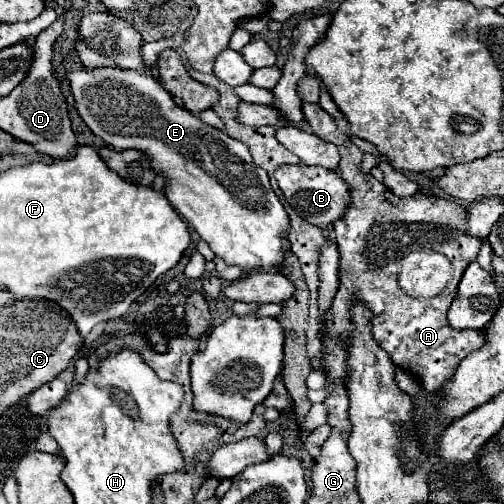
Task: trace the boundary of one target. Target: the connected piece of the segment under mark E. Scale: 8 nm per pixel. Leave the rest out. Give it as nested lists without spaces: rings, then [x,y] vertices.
[[[81,68],[67,70],[67,80],[75,98],[77,114],[95,136],[103,138],[103,142],[115,150],[141,150],[151,156],[151,160],[163,162],[151,164],[151,170],[165,178],[163,192],[167,200],[217,256],[221,256],[227,264],[241,266],[243,272],[251,272],[253,268],[279,268],[287,248],[289,218],[269,184],[267,172],[253,164],[245,144],[233,140],[223,130],[205,124],[201,118],[173,102],[171,94],[159,84],[151,70]]]

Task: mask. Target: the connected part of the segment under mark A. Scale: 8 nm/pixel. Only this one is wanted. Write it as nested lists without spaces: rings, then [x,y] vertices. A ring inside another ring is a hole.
[[[303,104],[303,114],[315,136],[321,136],[325,142],[331,142],[341,152],[339,176],[351,186],[351,202],[343,218],[333,224],[335,240],[341,248],[341,278],[339,292],[331,304],[333,314],[333,336],[343,338],[345,348],[349,344],[349,336],[343,330],[351,330],[353,324],[349,320],[351,300],[357,296],[363,300],[373,312],[373,338],[377,344],[389,354],[393,364],[405,370],[411,378],[415,378],[427,392],[435,394],[441,384],[453,376],[459,362],[473,350],[481,348],[485,338],[483,330],[453,330],[447,324],[447,310],[457,294],[457,284],[469,266],[477,258],[481,248],[481,240],[473,238],[465,232],[465,208],[447,198],[425,196],[421,192],[399,198],[383,184],[379,184],[371,174],[363,174],[359,164],[363,160],[363,152],[337,130],[333,118],[321,110],[317,104]],[[417,248],[431,248],[435,252],[445,254],[453,264],[453,280],[447,288],[427,300],[417,300],[407,296],[397,284],[397,266],[405,252]]]

